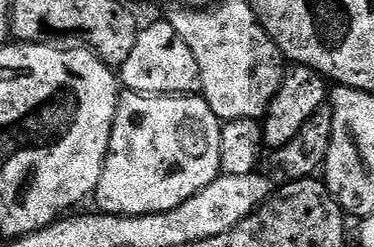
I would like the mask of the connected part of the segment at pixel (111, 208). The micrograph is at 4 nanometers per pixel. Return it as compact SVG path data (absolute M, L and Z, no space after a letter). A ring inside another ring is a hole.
M121 94L94 202L106 215L153 215L182 205L222 173L222 120L199 94Z

